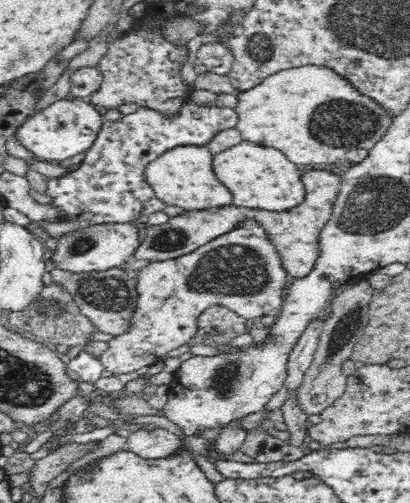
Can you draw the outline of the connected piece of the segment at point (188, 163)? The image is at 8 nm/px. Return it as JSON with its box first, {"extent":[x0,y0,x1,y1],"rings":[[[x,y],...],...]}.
{"extent":[145,146,233,211],"rings":[[[206,146],[173,148],[147,167],[145,177],[155,189],[155,196],[168,205],[181,206],[185,211],[221,208],[233,204],[233,194],[217,180],[216,172],[213,170],[214,158]]]}

